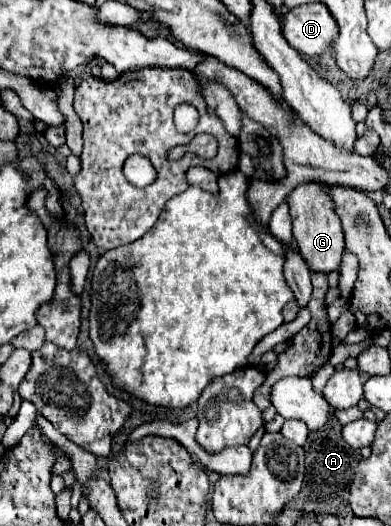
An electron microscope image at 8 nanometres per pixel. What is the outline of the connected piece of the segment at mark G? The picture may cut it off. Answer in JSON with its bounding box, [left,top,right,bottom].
[287,183,345,275]

